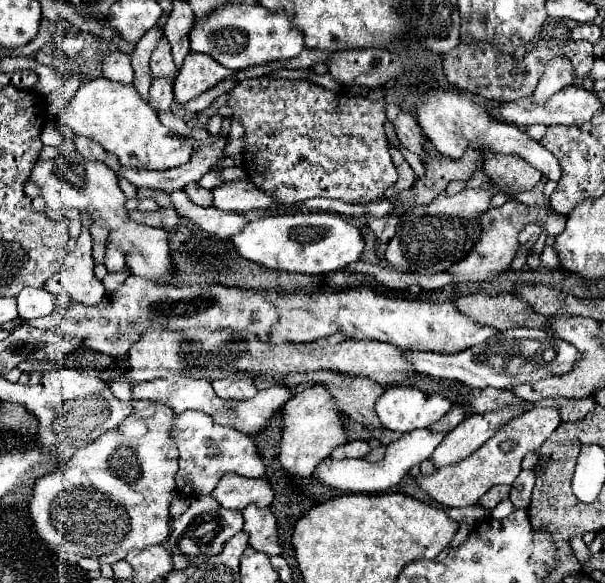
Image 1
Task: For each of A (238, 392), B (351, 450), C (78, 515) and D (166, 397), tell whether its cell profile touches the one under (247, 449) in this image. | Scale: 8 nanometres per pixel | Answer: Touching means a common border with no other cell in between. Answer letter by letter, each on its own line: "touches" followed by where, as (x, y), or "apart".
A: apart
B: apart
C: touches (177, 451)
D: touches (215, 421)

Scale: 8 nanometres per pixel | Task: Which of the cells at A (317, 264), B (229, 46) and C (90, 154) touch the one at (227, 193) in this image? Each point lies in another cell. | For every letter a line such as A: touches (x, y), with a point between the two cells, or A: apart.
A: touches (267, 212)
B: apart
C: apart

